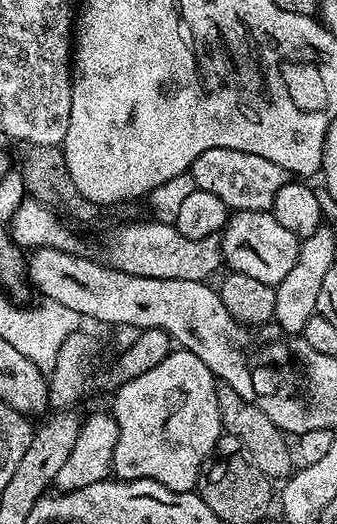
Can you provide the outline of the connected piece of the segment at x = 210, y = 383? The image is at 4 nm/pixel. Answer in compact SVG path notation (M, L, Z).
M181 347L170 352L164 363L156 363L152 371L144 371L144 375L121 382L117 386L118 394L114 397L112 408L114 422L118 425L113 476L120 481L152 479L172 491L191 492L197 486L204 466L215 456L218 442L224 437L218 406L218 386L219 382L212 371L200 363L197 355Z

